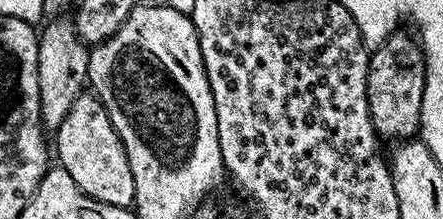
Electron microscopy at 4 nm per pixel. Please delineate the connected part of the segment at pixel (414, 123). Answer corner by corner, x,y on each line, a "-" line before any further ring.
404,31
392,33
369,55
367,103
369,104
369,117
373,120
372,129
376,131
378,138
385,140
386,137
389,141
394,140
393,142
398,139
416,138
421,127
421,104
423,103
423,87
425,86
425,52
421,49
420,40
412,32
409,33
404,33

